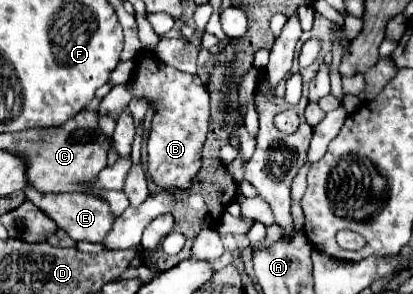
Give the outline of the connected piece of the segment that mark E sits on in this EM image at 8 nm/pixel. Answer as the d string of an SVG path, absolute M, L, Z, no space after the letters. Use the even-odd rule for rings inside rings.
M28 186L24 190L24 194L26 194L28 202L36 204L48 218L52 218L76 242L80 242L80 240L102 242L102 238L110 232L110 228L114 224L114 214L110 212L108 204L104 200L96 198L94 194L80 194L80 192L72 192L72 194L40 194L32 186Z

